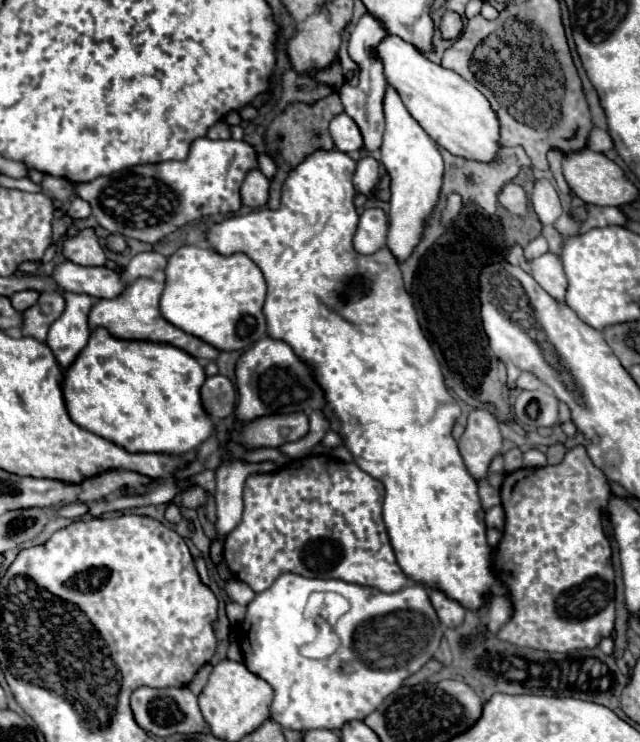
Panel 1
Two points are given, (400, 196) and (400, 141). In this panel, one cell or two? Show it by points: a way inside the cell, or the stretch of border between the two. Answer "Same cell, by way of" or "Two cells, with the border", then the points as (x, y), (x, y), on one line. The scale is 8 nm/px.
Same cell, by way of (412, 163)

